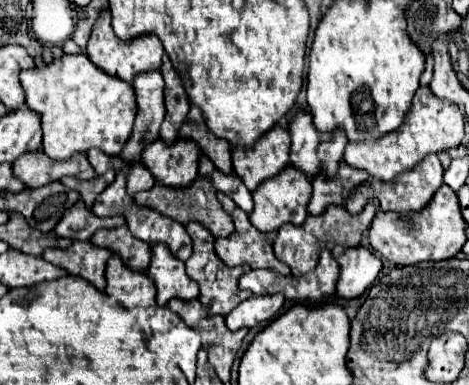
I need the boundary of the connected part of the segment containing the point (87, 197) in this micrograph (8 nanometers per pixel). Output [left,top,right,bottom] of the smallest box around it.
[61,175,107,209]

